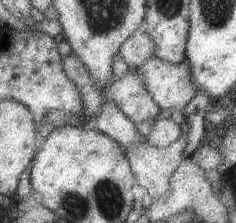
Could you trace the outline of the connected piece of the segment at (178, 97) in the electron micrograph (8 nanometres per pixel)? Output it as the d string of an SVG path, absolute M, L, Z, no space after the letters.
M156 56L138 68L145 77L145 84L164 114L181 111L196 97L199 87L193 78L191 63L168 63Z

